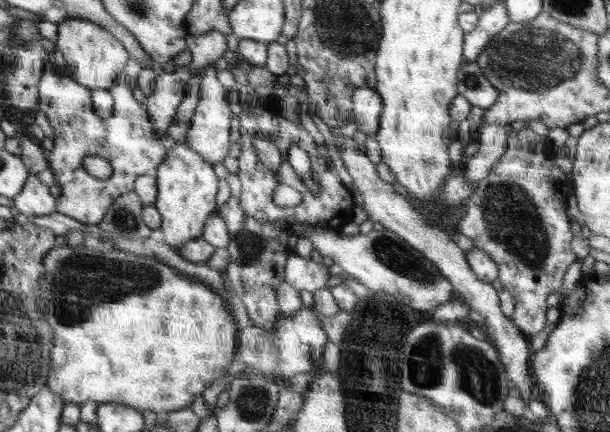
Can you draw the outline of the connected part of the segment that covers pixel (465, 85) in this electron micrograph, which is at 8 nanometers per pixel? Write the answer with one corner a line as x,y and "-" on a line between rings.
464,62
457,72
457,93
462,95
472,106
486,110
491,107
499,92
483,75
476,62

